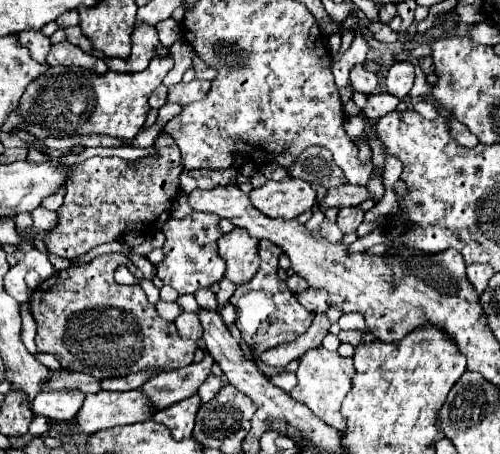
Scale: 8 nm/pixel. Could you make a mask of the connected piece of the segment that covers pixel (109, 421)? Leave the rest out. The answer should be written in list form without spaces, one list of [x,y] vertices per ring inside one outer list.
[[[101,390],[97,394],[85,394],[83,406],[79,408],[75,422],[79,424],[81,432],[93,434],[113,426],[143,422],[151,418],[153,412],[155,408],[151,408],[149,400],[139,390],[129,392]]]

